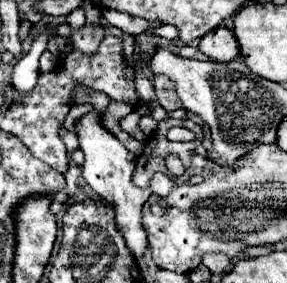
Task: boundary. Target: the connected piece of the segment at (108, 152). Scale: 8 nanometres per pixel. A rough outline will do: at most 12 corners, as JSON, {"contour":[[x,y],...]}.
{"contour":[[78,123],[82,177],[116,213],[128,251],[148,249],[142,207],[174,183],[156,173],[146,189],[132,183],[136,157],[100,123]]}

